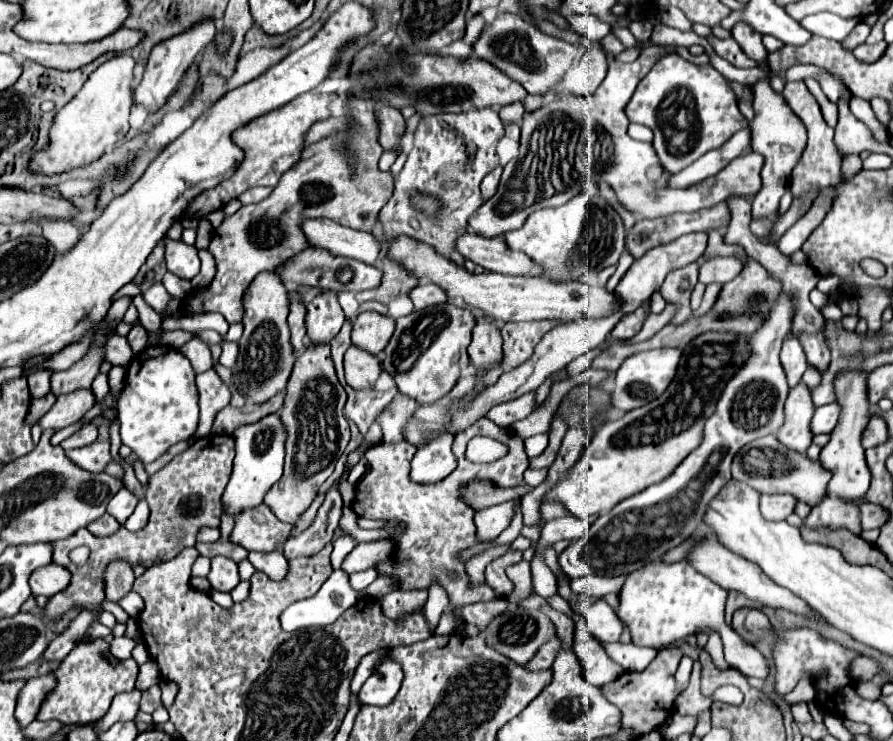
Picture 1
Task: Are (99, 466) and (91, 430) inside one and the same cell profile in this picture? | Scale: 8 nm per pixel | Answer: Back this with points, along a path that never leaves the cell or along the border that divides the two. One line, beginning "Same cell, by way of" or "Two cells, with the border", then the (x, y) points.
Two cells, with the border (66, 451), (82, 448), (83, 446), (88, 446), (89, 444), (92, 444), (93, 442), (97, 441)

